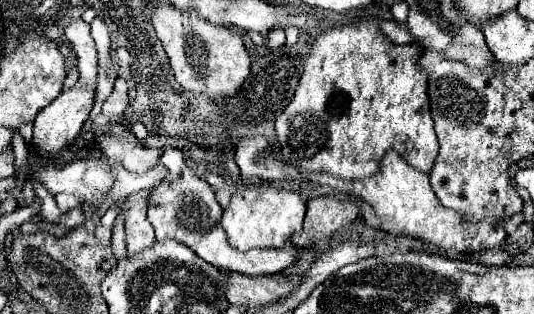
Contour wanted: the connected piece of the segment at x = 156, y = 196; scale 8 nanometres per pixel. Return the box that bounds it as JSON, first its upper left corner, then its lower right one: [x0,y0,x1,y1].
[148,175,298,277]

